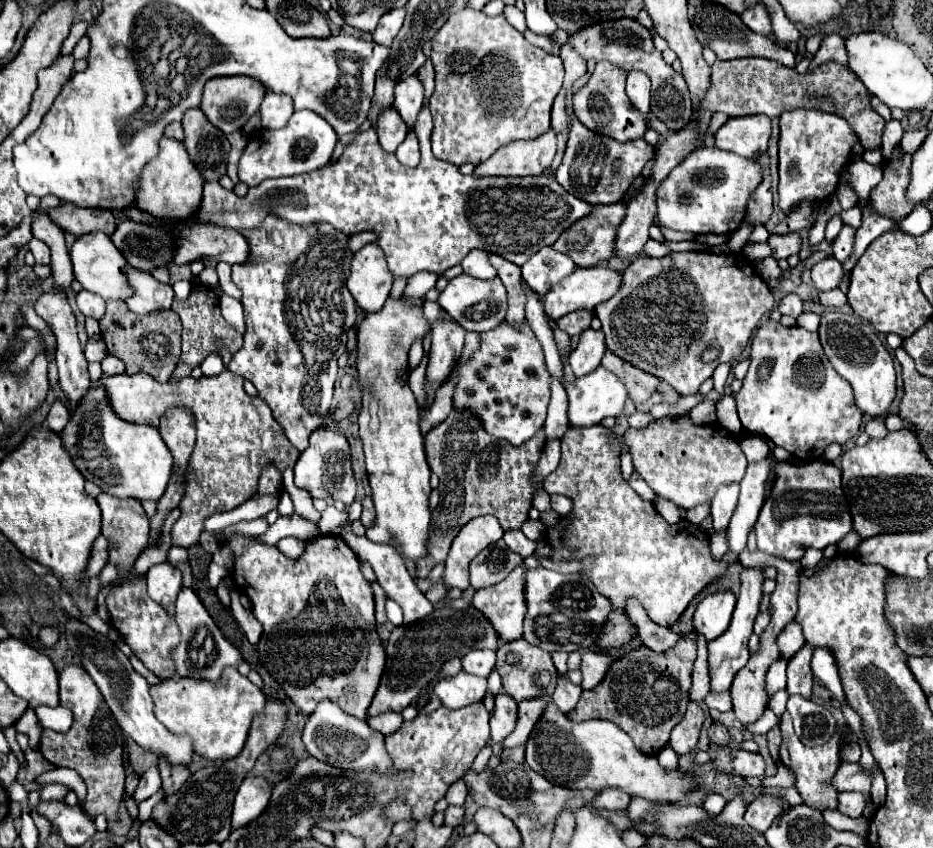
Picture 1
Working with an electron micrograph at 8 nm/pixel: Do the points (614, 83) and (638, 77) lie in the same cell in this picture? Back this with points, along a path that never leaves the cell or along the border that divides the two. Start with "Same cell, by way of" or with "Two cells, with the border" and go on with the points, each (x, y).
Two cells, with the border (627, 73), (626, 94), (632, 106), (635, 106), (636, 110), (644, 116), (648, 127)

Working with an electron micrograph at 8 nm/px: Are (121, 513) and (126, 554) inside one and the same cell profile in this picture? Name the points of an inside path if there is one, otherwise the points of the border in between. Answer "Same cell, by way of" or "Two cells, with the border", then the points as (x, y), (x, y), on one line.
Same cell, by way of (125, 534)

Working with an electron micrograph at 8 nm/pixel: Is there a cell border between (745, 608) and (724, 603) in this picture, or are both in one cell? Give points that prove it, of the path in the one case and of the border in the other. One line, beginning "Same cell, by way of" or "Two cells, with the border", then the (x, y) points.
Two cells, with the border (709, 641), (715, 640), (728, 629), (737, 598)

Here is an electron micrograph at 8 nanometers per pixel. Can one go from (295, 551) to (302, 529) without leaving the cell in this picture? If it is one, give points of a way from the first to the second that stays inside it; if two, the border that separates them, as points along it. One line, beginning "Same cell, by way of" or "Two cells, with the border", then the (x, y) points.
Two cells, with the border (276, 545), (281, 539), (287, 537), (296, 538), (296, 540), (305, 543)

